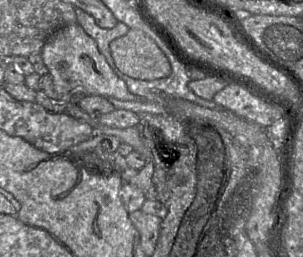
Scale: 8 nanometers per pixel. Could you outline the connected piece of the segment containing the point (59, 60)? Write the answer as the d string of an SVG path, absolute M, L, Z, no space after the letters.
M70 24L59 28L51 34L41 51L41 57L53 77L57 92L65 100L69 92L83 89L87 95L113 97L125 101L139 99L132 94L124 80L119 78L98 50L95 40L78 24Z

